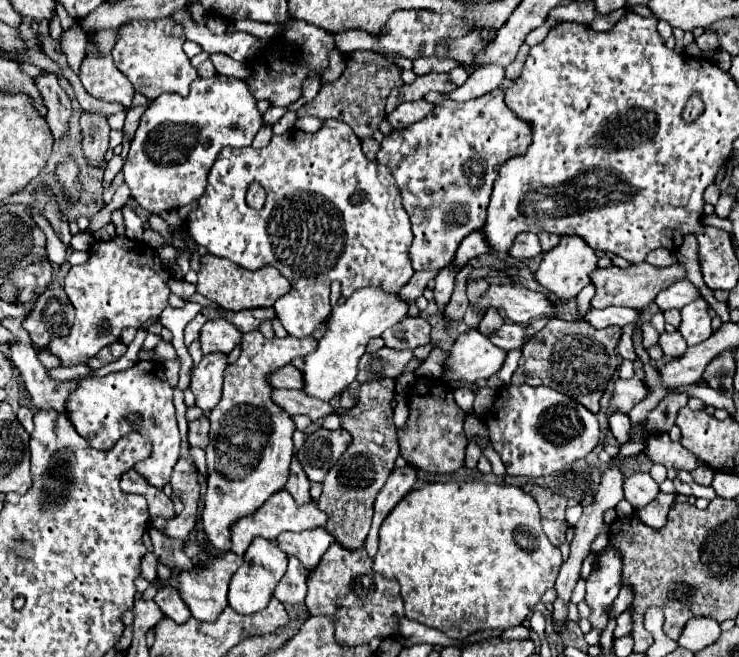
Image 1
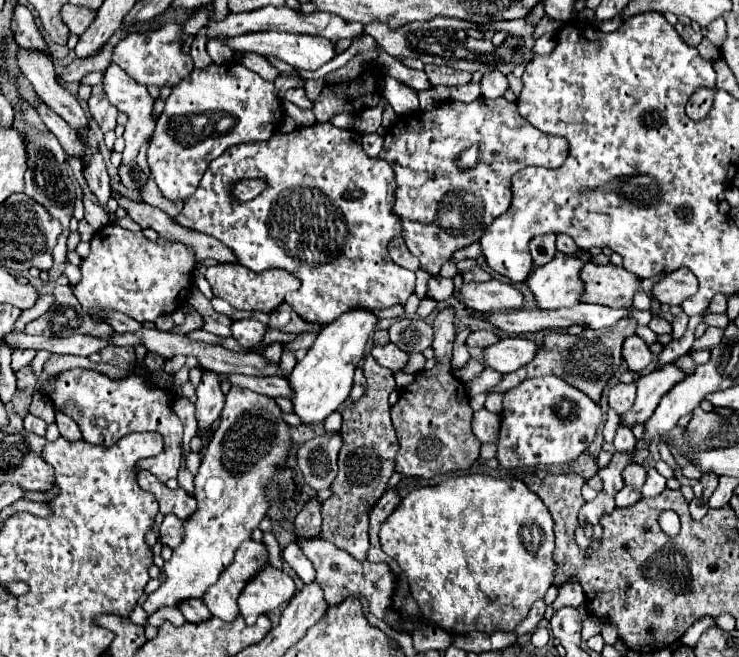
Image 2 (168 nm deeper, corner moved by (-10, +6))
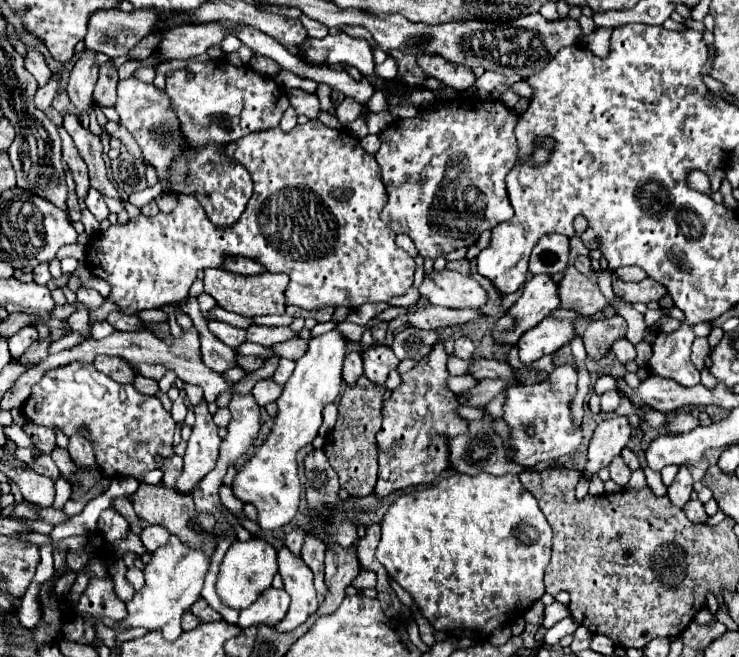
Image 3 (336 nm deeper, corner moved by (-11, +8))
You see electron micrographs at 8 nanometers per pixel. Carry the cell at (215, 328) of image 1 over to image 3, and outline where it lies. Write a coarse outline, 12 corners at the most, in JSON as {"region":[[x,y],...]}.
{"region":[[290,326],[246,328],[246,340],[274,346],[296,334]]}

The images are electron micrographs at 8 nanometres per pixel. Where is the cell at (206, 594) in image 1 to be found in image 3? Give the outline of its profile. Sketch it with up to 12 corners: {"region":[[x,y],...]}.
{"region":[[236,542],[216,580],[222,604],[248,608],[278,572],[276,548]]}

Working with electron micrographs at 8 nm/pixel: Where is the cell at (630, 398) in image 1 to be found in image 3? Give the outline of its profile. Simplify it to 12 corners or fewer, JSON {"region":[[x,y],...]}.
{"region":[[616,390],[602,394],[602,412],[614,412],[622,394]]}

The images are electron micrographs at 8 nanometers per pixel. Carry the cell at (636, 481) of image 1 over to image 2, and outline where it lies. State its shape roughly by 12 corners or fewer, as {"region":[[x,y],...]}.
{"region":[[637,464],[623,470],[623,482],[641,490],[647,470]]}

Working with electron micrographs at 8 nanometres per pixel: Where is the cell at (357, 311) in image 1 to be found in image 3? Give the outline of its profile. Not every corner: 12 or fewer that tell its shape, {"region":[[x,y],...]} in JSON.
{"region":[[308,342],[276,400],[276,424],[234,478],[262,530],[300,502],[296,452],[336,402],[350,342]]}

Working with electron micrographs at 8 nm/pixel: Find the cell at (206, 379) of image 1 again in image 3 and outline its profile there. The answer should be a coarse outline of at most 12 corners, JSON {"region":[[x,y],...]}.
{"region":[[208,402],[184,454],[176,490],[192,492],[218,460],[220,436]]}

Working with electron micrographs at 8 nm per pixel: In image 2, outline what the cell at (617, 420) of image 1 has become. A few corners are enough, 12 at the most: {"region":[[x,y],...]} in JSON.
{"region":[[619,428],[613,440],[617,452],[631,454],[635,436],[627,428]]}

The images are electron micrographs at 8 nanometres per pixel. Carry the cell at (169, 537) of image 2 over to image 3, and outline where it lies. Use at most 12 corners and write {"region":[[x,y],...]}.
{"region":[[158,524],[144,528],[140,538],[150,552],[168,542],[170,532]]}

